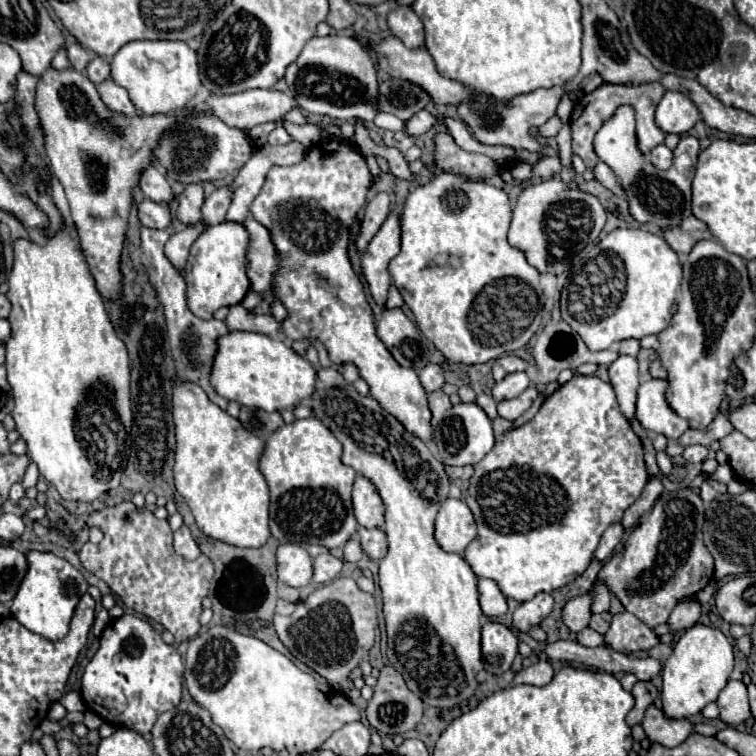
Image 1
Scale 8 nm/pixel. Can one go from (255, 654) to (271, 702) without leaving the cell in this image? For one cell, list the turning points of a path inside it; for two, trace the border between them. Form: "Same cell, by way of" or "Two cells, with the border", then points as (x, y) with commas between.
Same cell, by way of (262, 678)

